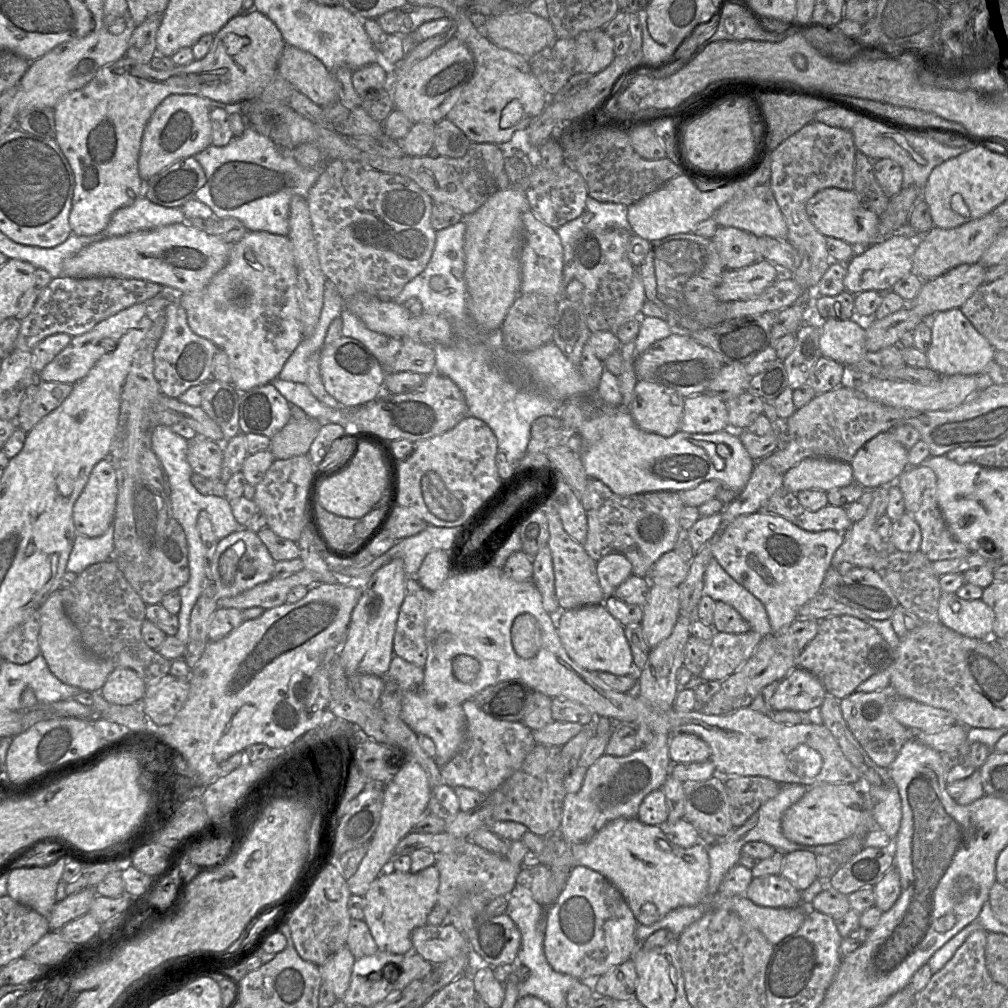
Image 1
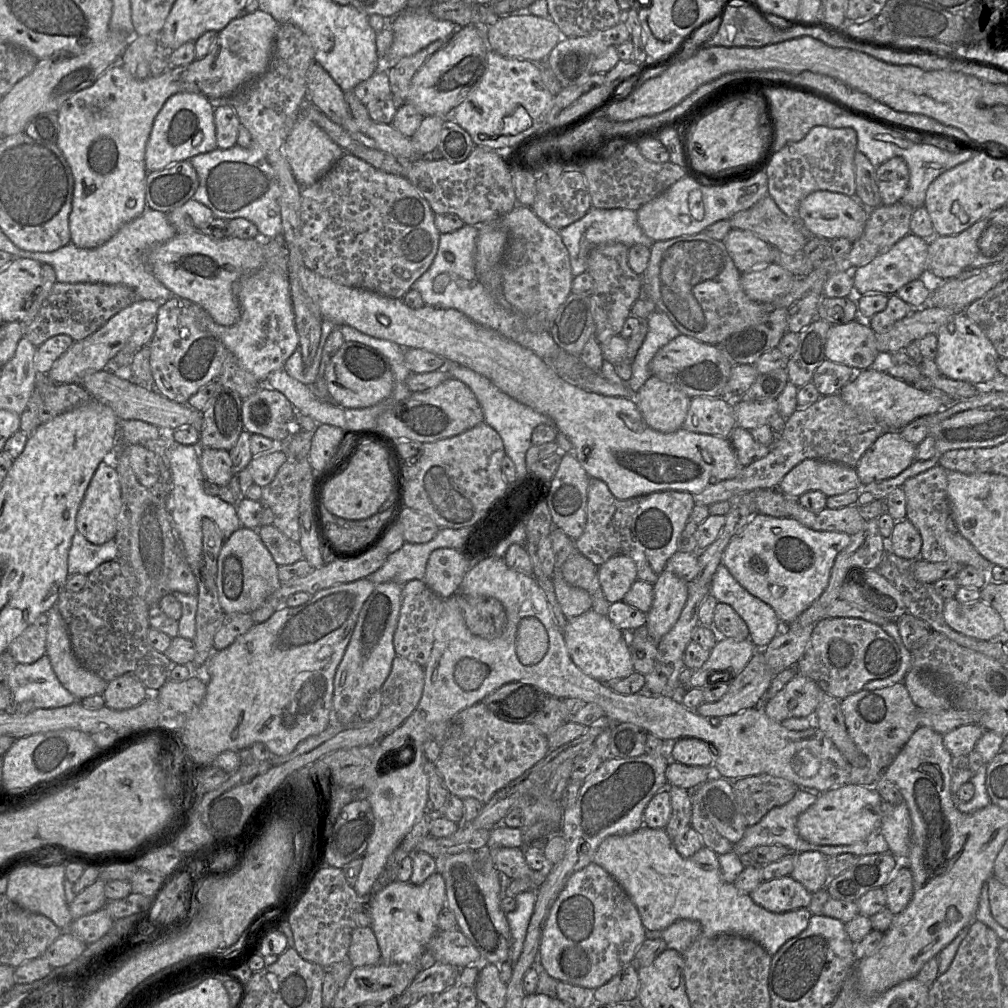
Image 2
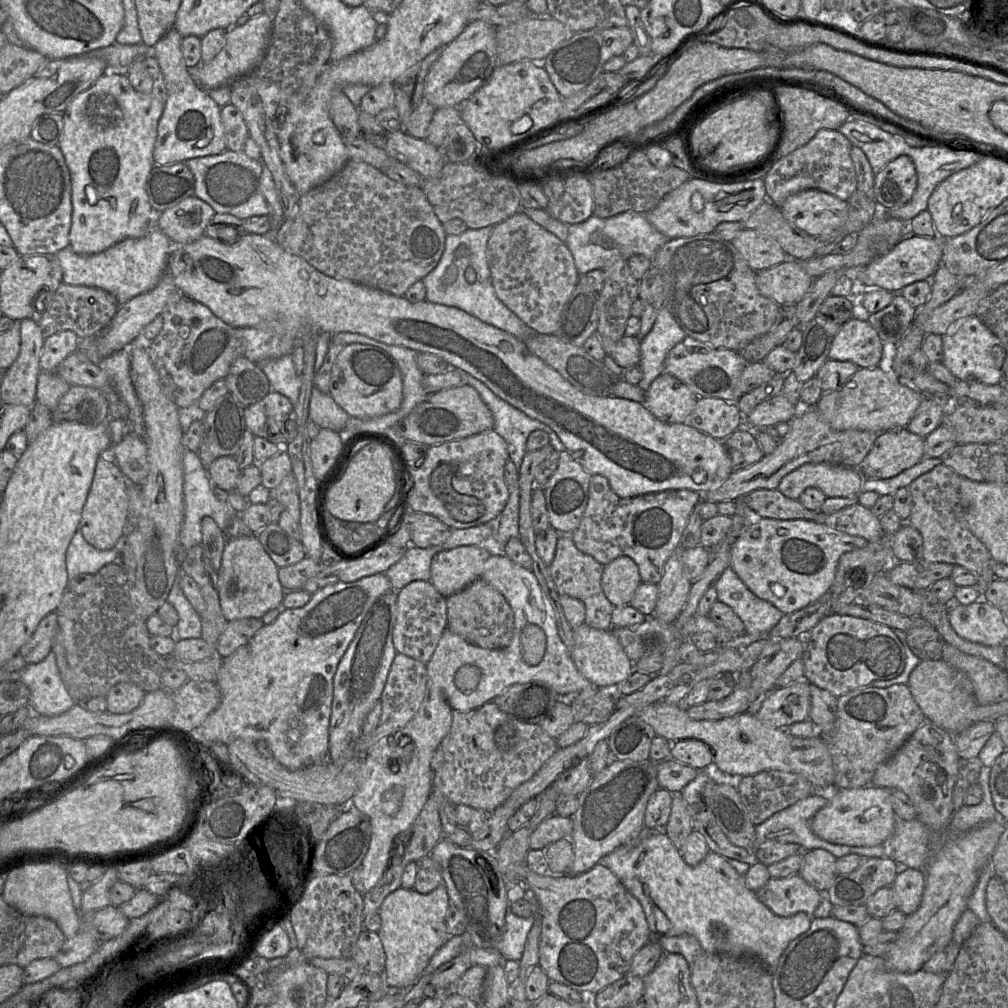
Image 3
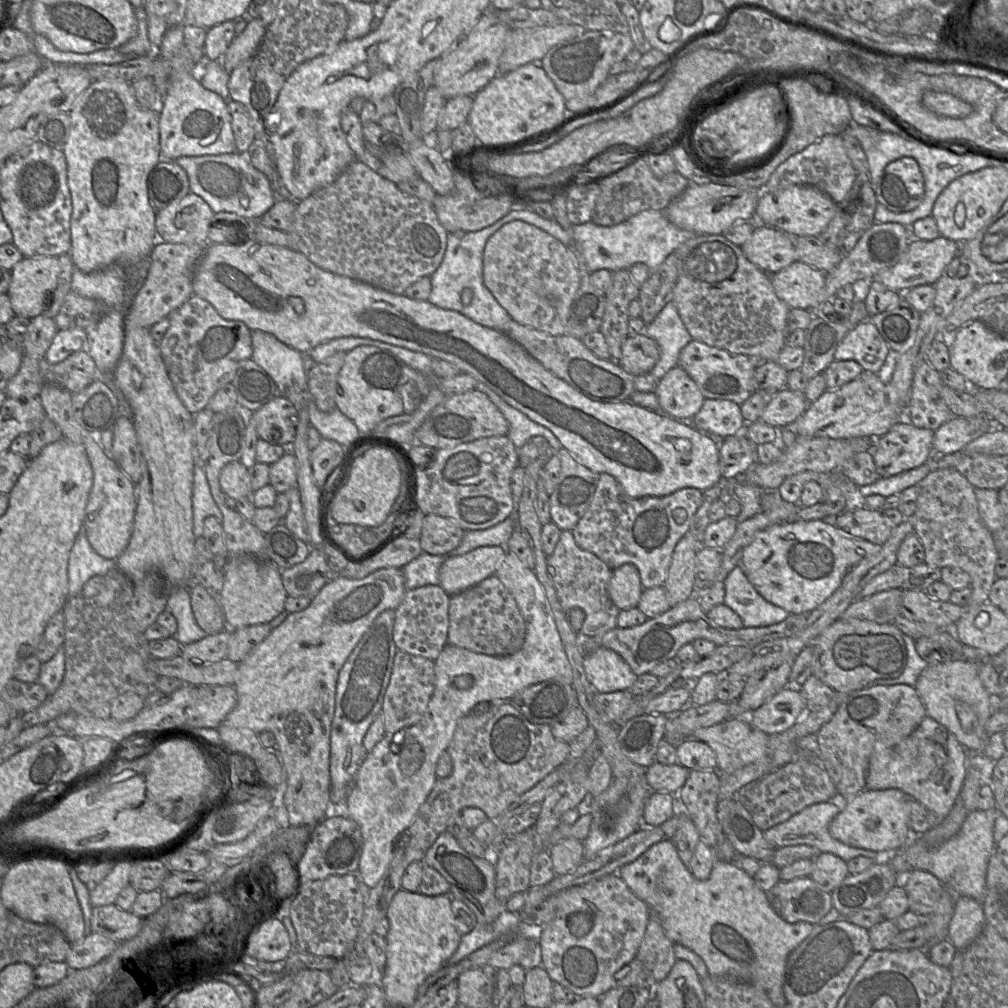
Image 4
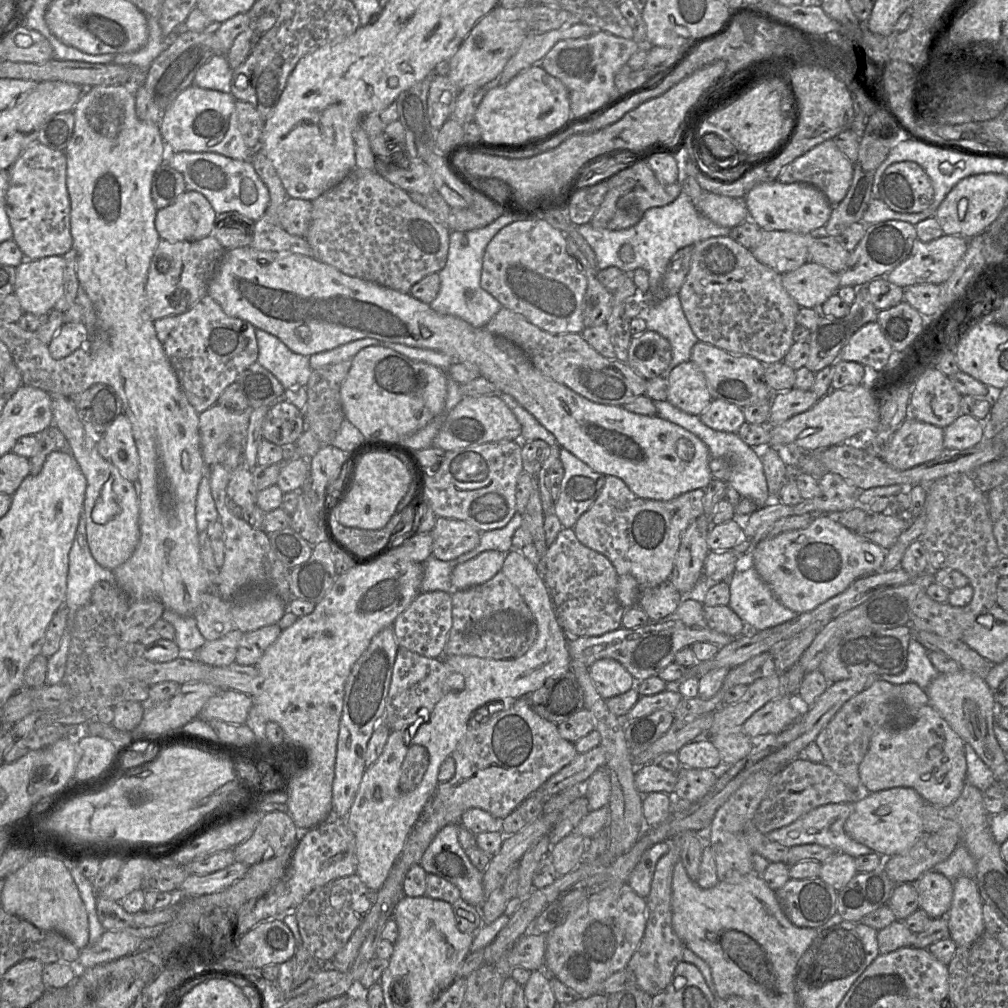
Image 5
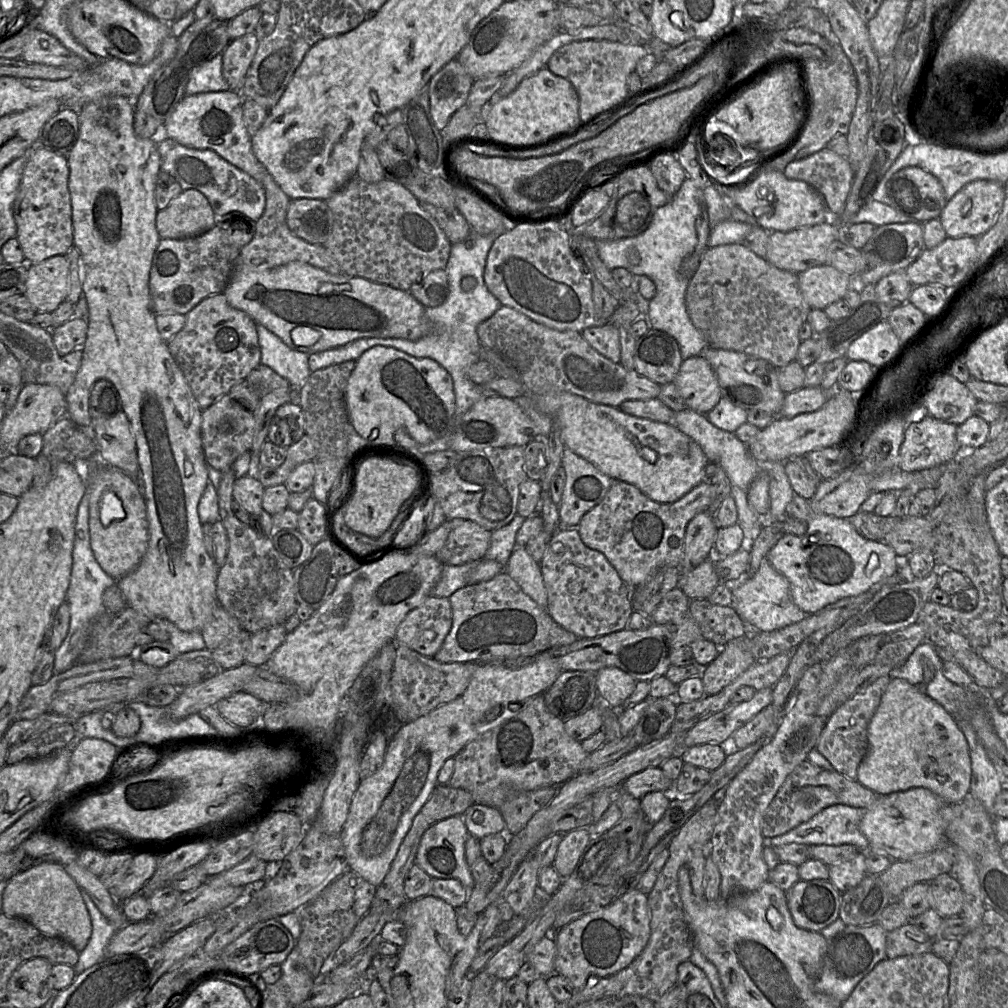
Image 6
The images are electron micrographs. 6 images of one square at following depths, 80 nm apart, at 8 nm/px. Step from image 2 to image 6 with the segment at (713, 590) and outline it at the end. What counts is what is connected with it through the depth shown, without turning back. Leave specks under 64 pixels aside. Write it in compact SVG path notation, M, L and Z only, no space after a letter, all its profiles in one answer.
M767 557L761 560L758 571L749 578L742 579L733 586L733 603L731 605L743 621L747 621L762 632L771 632L800 622L808 615L792 600L790 583L776 571Z

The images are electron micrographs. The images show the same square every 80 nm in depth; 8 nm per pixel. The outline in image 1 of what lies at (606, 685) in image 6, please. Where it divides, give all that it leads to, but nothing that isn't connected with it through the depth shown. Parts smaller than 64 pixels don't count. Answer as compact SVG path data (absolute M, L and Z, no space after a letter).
M604 604L561 610L555 618L560 641L570 659L578 666L589 672L633 675L635 666L624 635L624 626L607 611Z

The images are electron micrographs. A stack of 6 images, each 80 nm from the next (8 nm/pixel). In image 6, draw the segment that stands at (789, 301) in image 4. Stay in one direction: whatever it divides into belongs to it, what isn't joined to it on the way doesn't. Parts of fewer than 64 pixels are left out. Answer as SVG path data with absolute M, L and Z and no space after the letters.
M820 265L798 274L798 285L802 296L811 309L825 309L843 299L853 277L831 265Z

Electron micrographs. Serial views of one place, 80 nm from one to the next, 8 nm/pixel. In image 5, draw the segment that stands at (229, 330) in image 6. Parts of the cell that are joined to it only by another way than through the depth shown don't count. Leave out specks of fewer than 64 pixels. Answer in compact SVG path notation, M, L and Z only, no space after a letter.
M208 295L177 317L178 323L163 348L189 404L200 414L217 404L222 392L257 361L256 328L242 319L226 315Z

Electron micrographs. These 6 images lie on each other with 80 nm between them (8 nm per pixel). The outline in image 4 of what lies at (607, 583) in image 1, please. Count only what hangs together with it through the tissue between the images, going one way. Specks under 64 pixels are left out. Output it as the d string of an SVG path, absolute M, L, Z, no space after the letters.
M625 563L612 570L607 592L619 610L637 607L643 592L637 567L631 563Z

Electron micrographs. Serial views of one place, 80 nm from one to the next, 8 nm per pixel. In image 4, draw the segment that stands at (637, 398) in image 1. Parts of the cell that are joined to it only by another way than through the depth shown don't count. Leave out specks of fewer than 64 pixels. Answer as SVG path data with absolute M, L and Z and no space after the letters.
M679 366L658 381L654 393L664 414L680 421L690 421L705 400L694 380Z

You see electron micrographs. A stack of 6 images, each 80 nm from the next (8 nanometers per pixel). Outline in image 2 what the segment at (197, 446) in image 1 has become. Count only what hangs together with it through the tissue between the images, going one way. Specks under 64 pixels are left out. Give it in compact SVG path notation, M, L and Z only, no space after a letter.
M200 443L199 463L205 479L218 486L228 486L232 477L232 461L228 451L203 448Z

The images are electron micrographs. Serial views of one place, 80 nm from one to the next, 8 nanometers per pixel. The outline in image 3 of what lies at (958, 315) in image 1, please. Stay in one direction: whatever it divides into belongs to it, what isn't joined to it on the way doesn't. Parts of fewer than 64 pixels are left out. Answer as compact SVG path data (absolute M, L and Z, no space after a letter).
M975 316L958 321L951 331L942 336L942 364L958 380L976 380L986 385L996 385L1003 379L1002 366L1007 352L1001 341Z

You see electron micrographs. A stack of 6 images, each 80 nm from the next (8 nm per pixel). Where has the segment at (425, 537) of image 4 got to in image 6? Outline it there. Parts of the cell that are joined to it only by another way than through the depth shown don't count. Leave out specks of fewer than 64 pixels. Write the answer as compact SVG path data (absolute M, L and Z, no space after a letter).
M452 519L447 541L435 556L442 564L454 566L480 561L489 548L491 532L473 521Z

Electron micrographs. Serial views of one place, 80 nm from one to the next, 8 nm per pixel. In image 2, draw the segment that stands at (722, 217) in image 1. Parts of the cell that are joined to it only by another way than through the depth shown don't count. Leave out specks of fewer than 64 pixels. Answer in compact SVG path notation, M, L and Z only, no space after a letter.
M766 195L751 208L734 214L729 219L729 223L733 229L750 231L767 242L771 247L777 248L787 255L801 252L807 242L806 232L797 228L791 219L778 208L769 195Z

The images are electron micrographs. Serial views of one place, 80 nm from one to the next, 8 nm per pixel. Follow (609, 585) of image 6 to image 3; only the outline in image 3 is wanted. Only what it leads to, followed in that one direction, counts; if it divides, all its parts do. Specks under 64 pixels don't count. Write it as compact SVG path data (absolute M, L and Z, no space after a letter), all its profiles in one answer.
M560 534L554 559L548 567L559 595L567 595L582 601L586 616L584 623L598 630L610 630L612 627L612 612L614 606L607 599L602 589L602 574L604 566L592 556L581 552L569 534Z

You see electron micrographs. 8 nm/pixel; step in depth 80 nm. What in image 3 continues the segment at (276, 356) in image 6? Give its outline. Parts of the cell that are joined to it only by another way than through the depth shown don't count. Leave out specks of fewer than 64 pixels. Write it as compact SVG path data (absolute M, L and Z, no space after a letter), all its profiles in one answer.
M291 354L258 365L267 376L272 391L286 396L295 407L300 395L302 379L295 371Z

